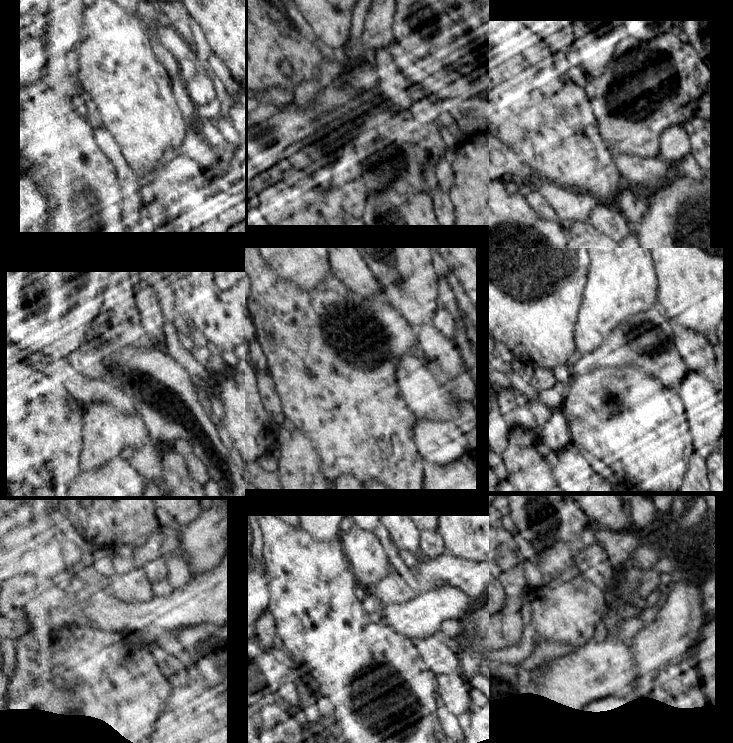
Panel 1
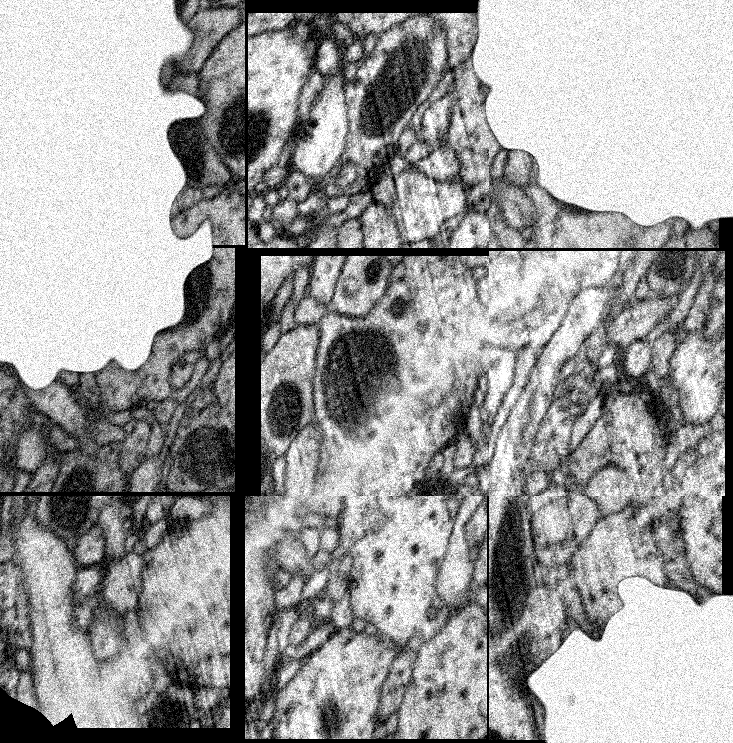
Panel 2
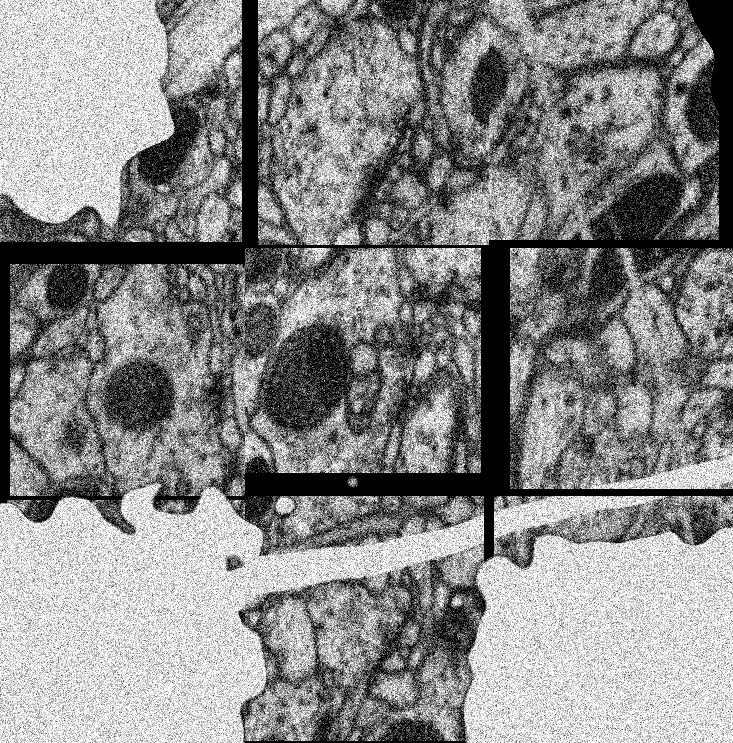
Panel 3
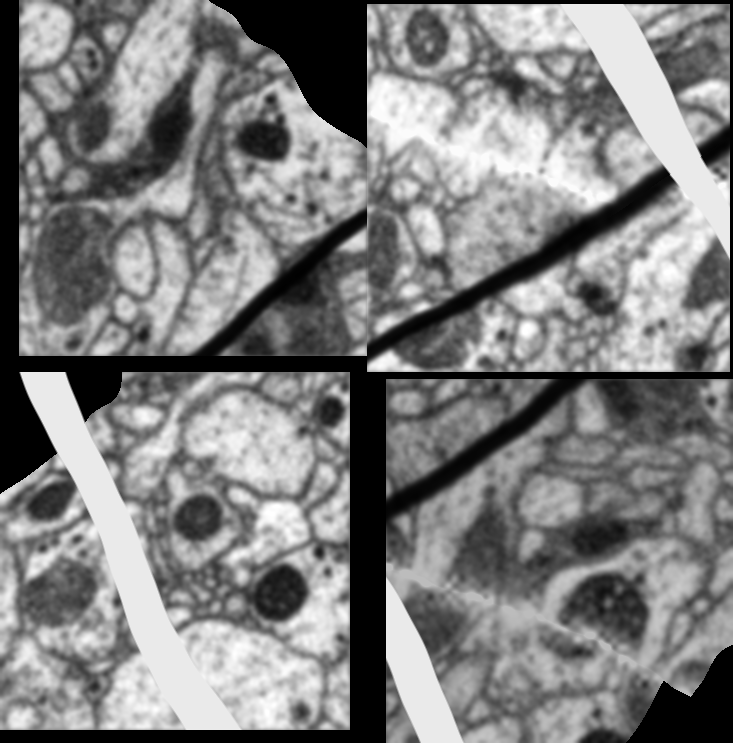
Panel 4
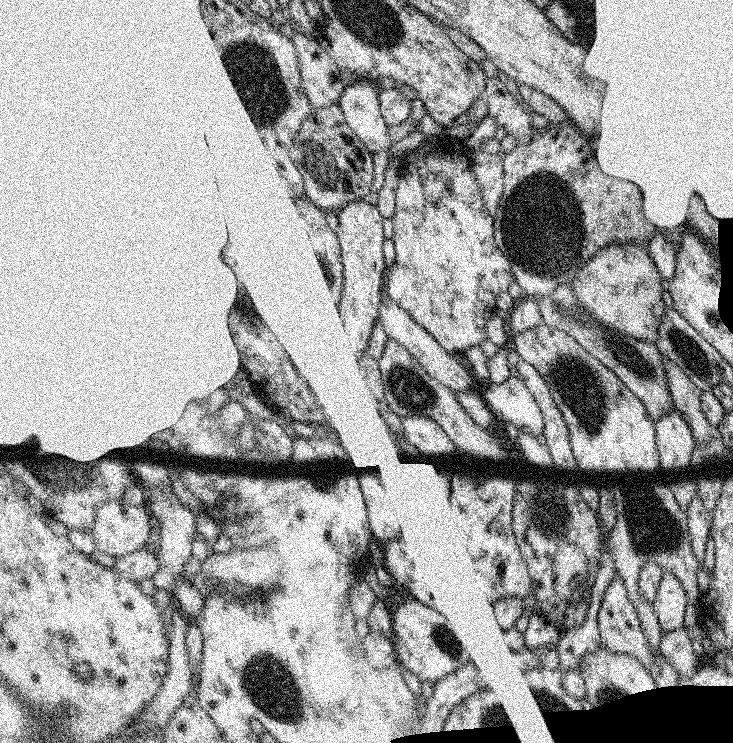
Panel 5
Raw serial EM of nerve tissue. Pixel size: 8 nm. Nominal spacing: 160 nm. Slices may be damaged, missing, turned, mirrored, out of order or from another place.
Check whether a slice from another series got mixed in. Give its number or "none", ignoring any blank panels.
4

